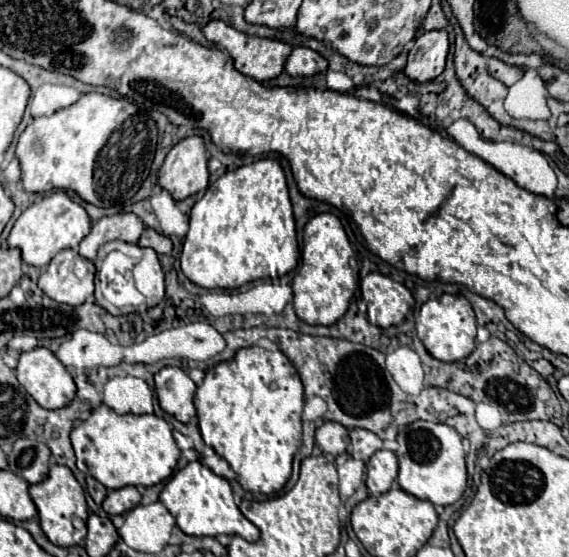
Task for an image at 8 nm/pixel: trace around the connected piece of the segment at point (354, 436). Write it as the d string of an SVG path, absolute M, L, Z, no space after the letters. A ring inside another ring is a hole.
M351 429L349 435L351 435L349 453L355 459L367 461L375 451L379 451L383 447L383 441L375 433L371 433L367 429Z

